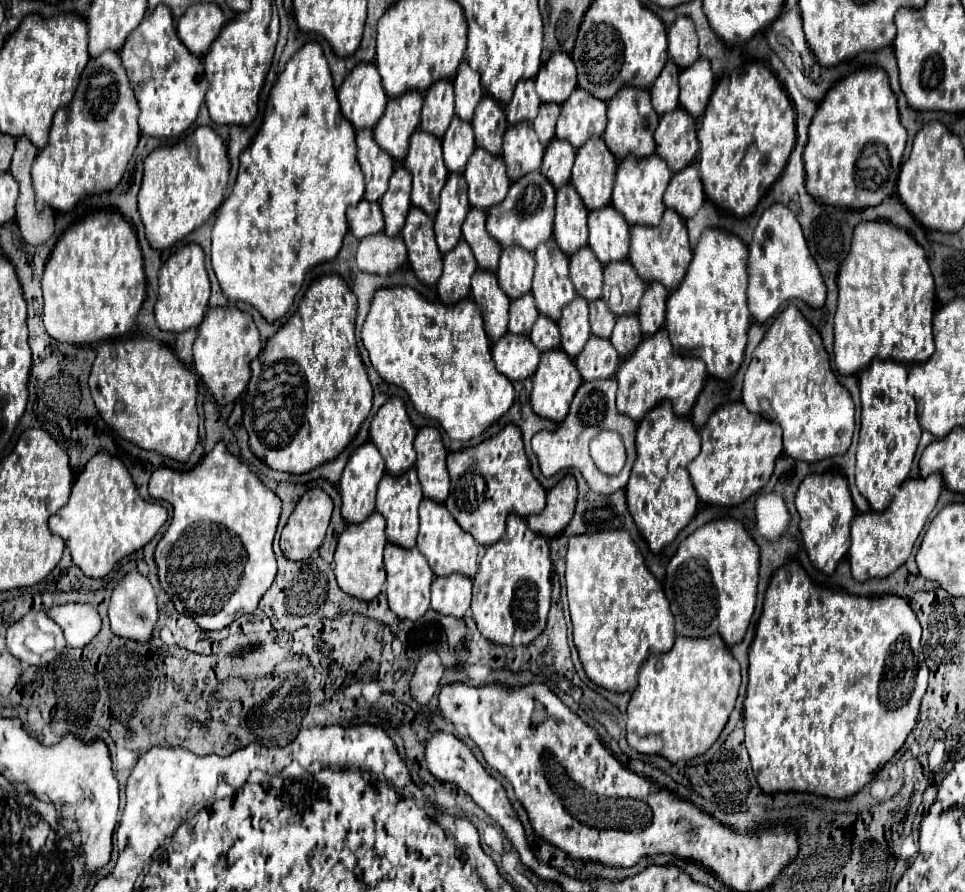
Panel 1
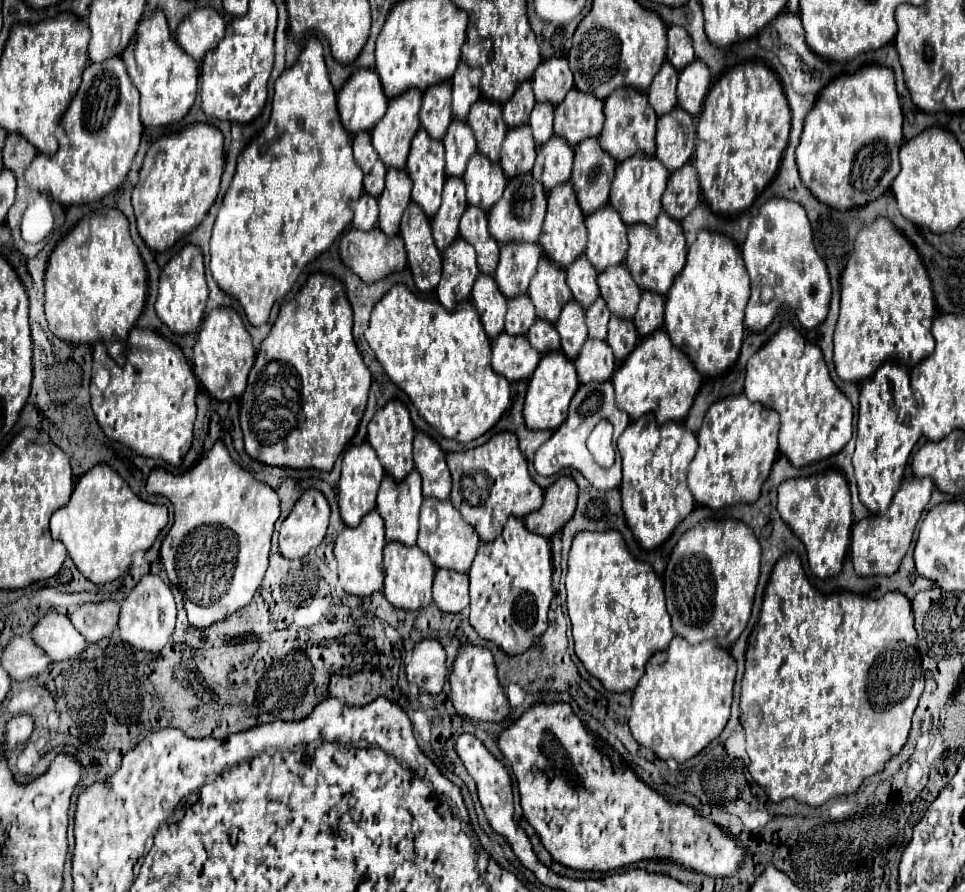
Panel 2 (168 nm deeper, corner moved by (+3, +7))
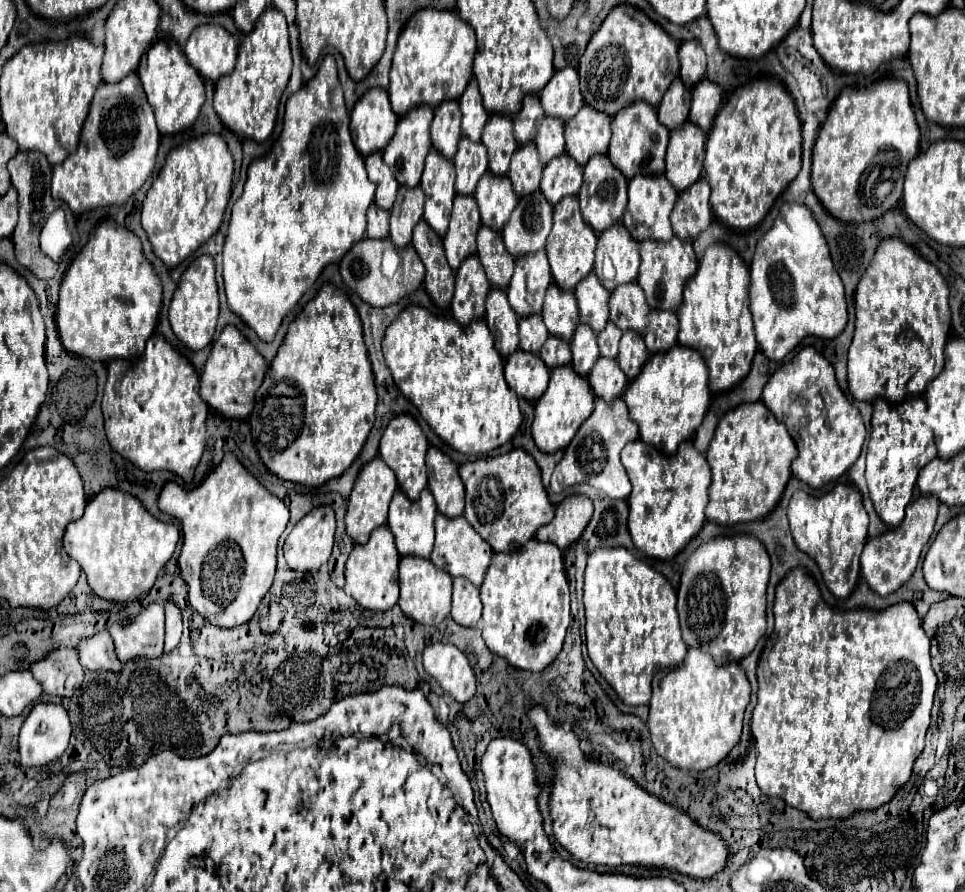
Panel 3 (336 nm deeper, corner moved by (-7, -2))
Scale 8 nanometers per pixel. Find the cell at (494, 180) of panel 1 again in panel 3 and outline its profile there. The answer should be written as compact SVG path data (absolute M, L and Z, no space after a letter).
M486 173L476 187L474 199L478 201L480 207L480 217L482 225L490 227L492 231L502 231L502 227L508 223L518 197L514 195L510 187L510 179L506 175L492 175Z

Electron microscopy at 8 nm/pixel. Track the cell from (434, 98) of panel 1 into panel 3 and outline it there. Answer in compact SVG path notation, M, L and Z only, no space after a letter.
M444 101L440 107L434 111L434 121L432 121L432 145L434 149L446 157L454 159L458 151L458 139L462 137L460 131L460 111L458 111L458 101Z

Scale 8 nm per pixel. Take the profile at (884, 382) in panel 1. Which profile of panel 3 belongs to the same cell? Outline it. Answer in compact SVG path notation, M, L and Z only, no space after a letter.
M882 397L874 401L872 435L866 457L866 481L874 509L888 527L898 527L898 523L904 519L904 509L912 499L918 473L934 457L934 433L926 425L926 401L922 397L908 397L898 405L890 405Z

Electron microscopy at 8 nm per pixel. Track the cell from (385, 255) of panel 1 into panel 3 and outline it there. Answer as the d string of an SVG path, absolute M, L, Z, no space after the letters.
M386 237L386 239L362 239L358 243L354 243L354 247L342 257L340 261L340 275L344 279L344 283L356 291L366 303L370 303L372 307L386 307L390 303L398 303L404 295L410 295L414 293L422 281L424 281L424 267L422 267L422 261L418 259L418 253L414 251L412 245L406 245L402 249L398 249L398 255L402 259L398 271L386 279L380 271L380 261L382 261L382 253L384 249L388 247L394 247L392 241Z

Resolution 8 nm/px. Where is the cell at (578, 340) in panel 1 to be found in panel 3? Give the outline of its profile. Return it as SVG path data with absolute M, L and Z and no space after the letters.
M580 323L576 327L576 333L572 337L570 347L572 347L572 353L574 353L574 359L572 359L574 371L578 371L578 375L582 375L582 377L588 377L596 359L600 357L594 331L588 325Z

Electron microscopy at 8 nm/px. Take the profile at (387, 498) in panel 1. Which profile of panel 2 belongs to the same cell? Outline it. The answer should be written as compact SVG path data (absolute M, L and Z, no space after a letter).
M412 470L404 480L396 482L392 476L384 476L378 488L376 510L384 518L386 540L402 542L404 546L416 544L418 512L422 504L422 478Z

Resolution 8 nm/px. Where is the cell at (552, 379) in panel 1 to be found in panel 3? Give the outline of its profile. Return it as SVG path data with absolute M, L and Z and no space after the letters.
M570 365L550 371L550 385L546 393L536 401L536 413L532 423L532 437L542 453L556 453L566 449L572 435L594 411L594 393L586 377L580 377Z

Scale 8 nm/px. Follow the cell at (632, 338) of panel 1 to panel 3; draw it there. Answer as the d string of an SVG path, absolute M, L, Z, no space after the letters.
M624 331L622 339L620 339L620 353L618 353L616 361L630 381L634 377L638 377L644 363L648 361L648 351L646 351L642 335L638 335L634 331Z

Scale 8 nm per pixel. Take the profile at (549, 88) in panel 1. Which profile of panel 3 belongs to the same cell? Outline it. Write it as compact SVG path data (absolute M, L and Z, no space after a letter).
M566 67L566 69L556 71L554 77L550 79L550 83L542 89L540 103L548 117L558 117L562 121L570 121L584 105L576 69Z

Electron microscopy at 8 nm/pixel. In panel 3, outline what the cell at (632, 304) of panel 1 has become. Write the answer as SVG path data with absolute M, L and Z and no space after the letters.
M636 281L618 285L610 295L610 321L620 331L646 331L650 305Z

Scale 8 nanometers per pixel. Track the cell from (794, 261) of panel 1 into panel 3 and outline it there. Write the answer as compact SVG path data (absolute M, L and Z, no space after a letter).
M784 203L770 231L758 241L750 265L750 307L756 339L770 361L782 361L804 337L838 337L846 323L846 297L830 259L828 243L812 213L800 203Z

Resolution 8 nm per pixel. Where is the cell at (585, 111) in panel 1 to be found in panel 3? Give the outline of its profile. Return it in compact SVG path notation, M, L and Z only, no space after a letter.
M584 105L574 119L566 123L566 153L580 165L592 155L604 155L610 145L610 117Z

